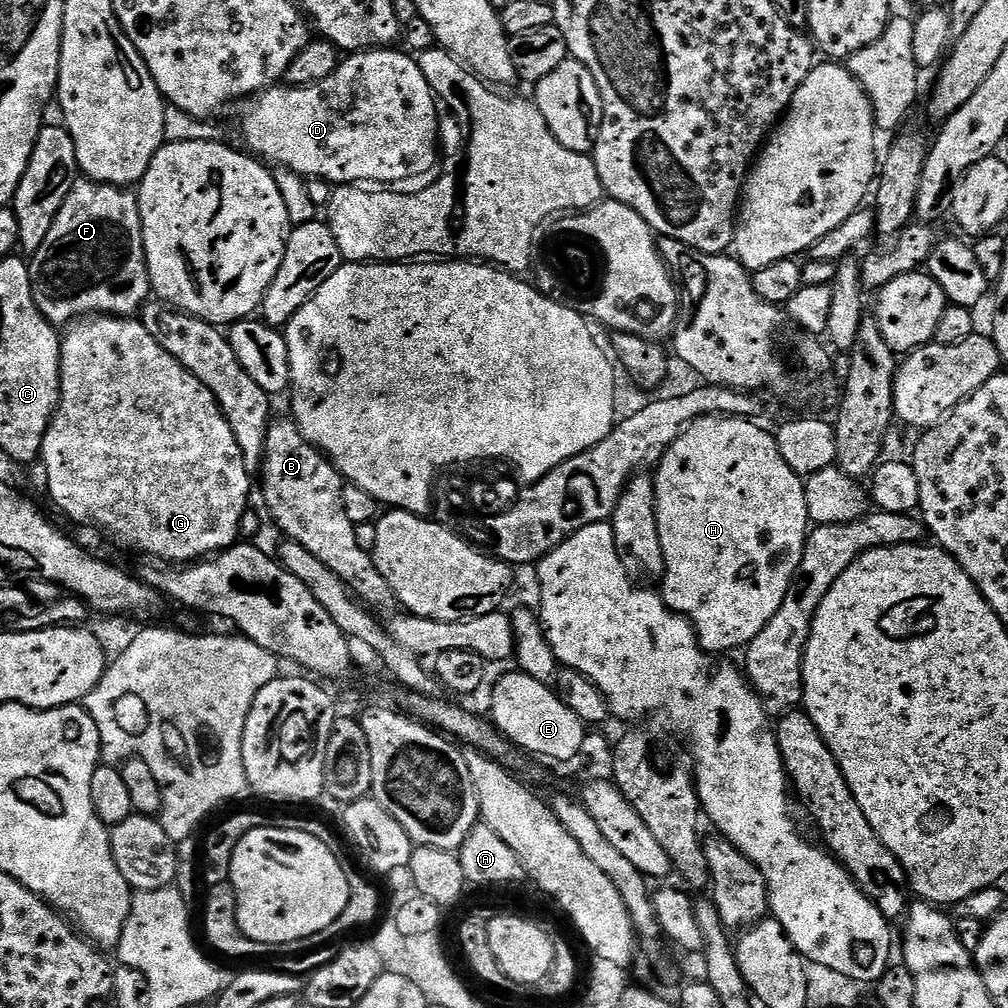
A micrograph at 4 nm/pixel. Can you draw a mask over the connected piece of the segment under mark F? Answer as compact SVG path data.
M78 178L62 210L58 210L50 226L50 234L46 234L46 242L42 242L42 246L38 246L38 250L31 253L28 269L34 298L51 324L68 326L81 318L92 318L97 314L135 317L153 295L142 238L139 195L128 188Z

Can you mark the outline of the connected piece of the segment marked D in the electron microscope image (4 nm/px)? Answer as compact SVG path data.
M389 46L354 52L345 55L330 75L312 84L265 88L258 98L249 103L253 104L249 106L248 113L240 124L244 140L248 143L247 151L259 154L276 168L289 168L299 176L313 181L329 180L332 186L359 185L361 182L372 186L396 186L388 184L426 175L438 164L438 101L432 87L426 82L426 74L422 74L415 59L407 51L395 52L396 50Z

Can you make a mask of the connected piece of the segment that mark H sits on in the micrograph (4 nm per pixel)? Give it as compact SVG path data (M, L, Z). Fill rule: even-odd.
M701 416L693 420L680 433L677 440L664 453L664 457L660 459L654 472L658 538L662 542L662 554L664 555L665 573L662 577L664 602L673 613L691 620L701 649L709 654L728 652L731 648L743 649L758 634L762 634L762 630L772 621L774 614L778 614L786 594L792 588L796 571L799 570L802 562L804 543L808 541L810 531L806 494L804 493L805 481L797 472L790 470L790 466L786 466L786 458L782 458L782 454L778 450L775 435L752 423L756 422L738 416Z

